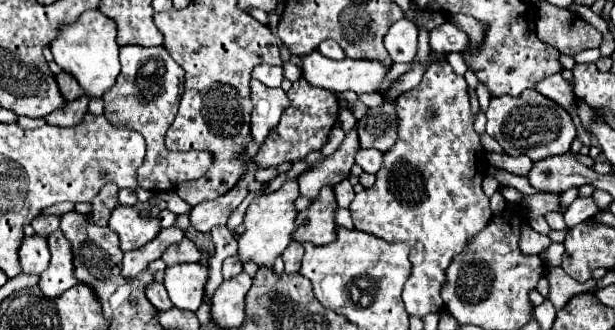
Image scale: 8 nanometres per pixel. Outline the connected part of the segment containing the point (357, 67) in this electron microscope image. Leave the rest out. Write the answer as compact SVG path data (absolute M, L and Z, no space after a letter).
M319 51L303 55L301 69L305 81L335 93L347 89L355 93L373 93L387 75L387 69L377 61L333 61L323 57Z

